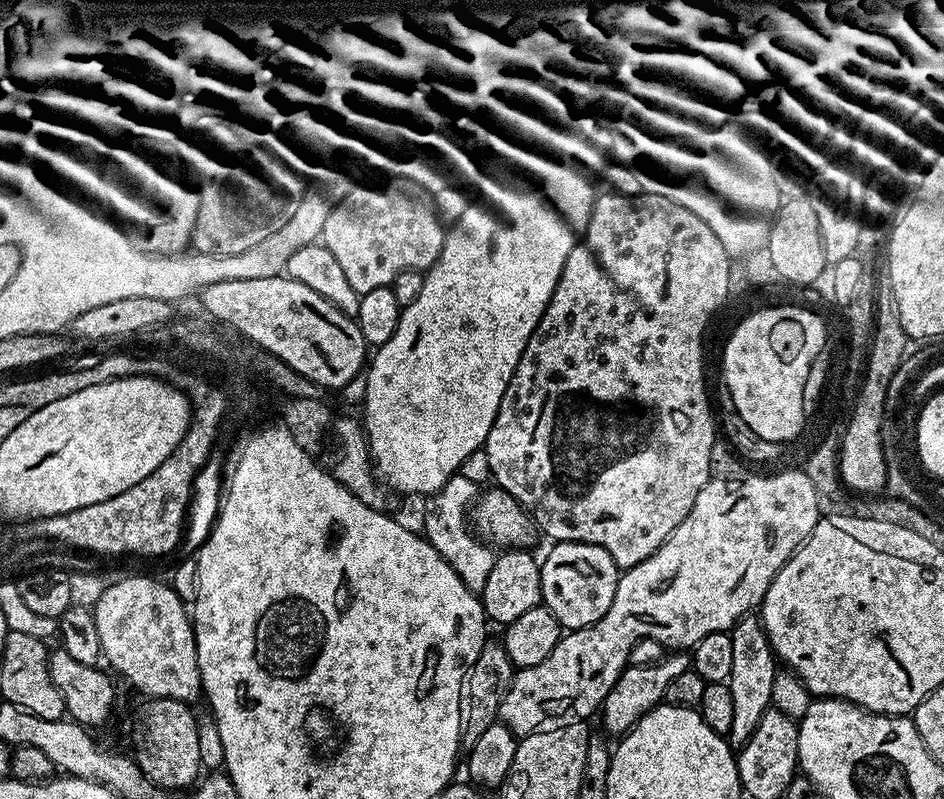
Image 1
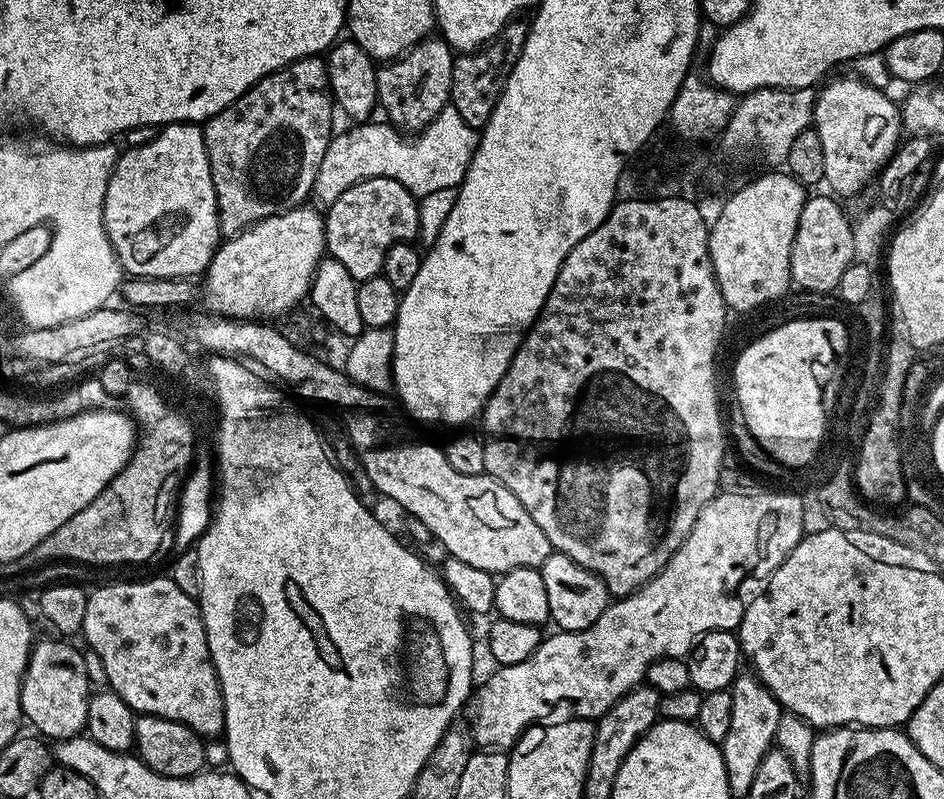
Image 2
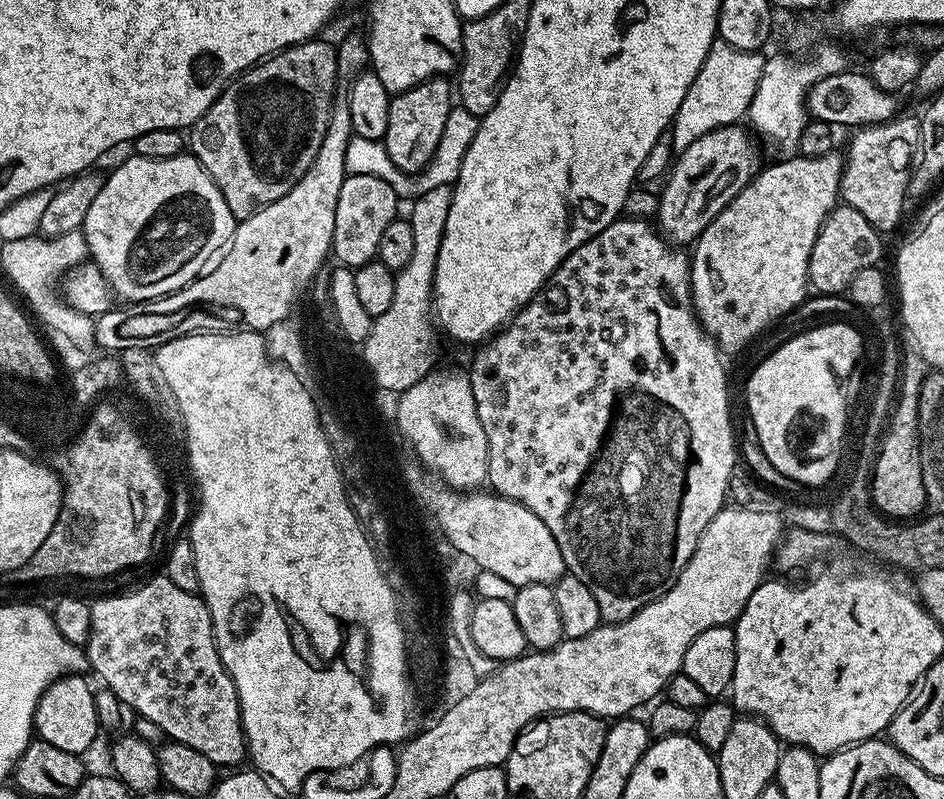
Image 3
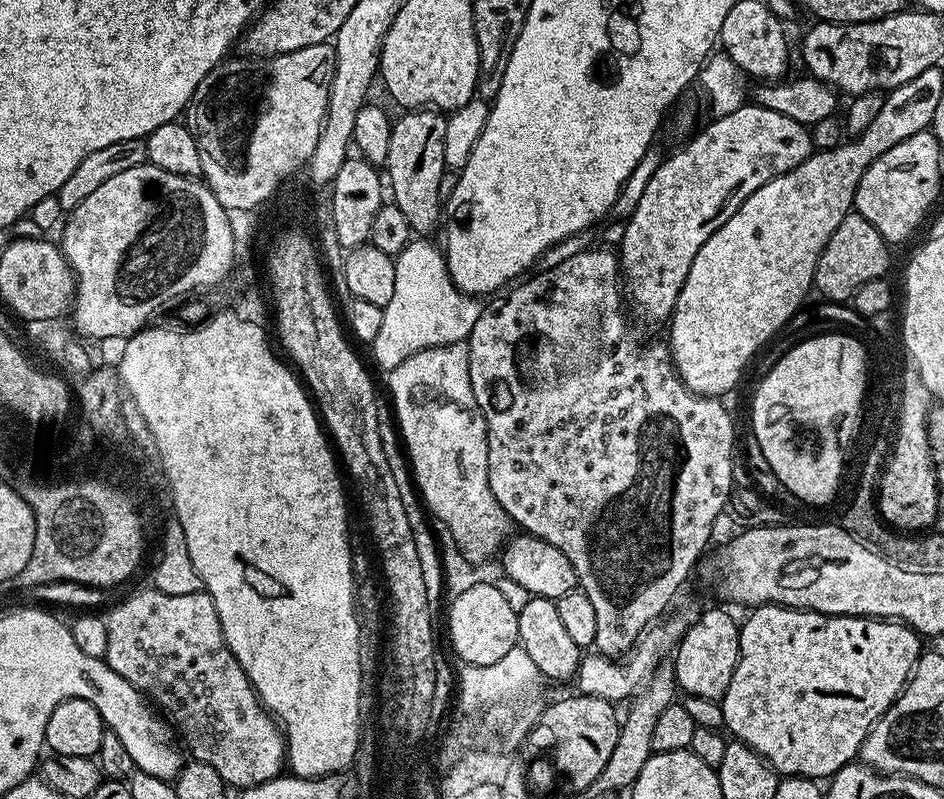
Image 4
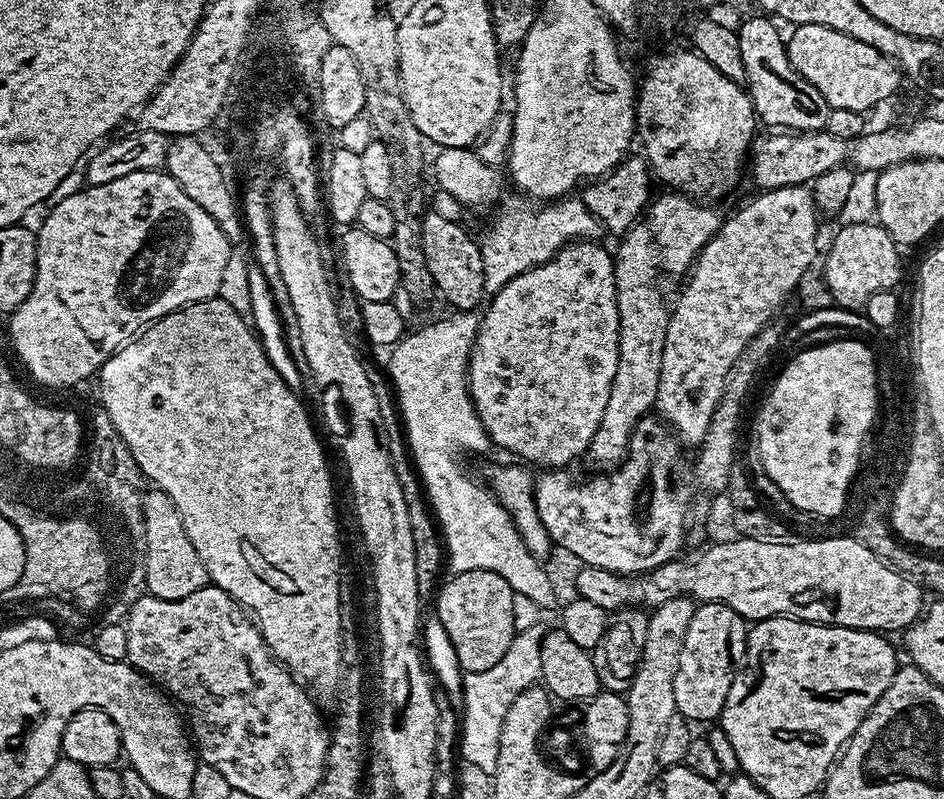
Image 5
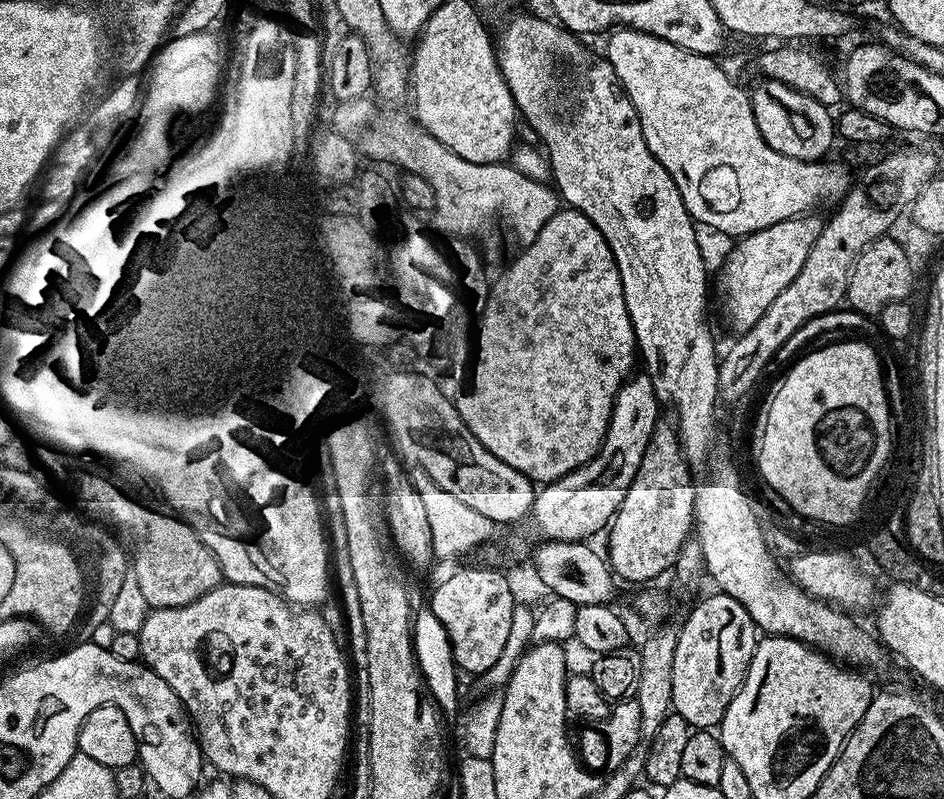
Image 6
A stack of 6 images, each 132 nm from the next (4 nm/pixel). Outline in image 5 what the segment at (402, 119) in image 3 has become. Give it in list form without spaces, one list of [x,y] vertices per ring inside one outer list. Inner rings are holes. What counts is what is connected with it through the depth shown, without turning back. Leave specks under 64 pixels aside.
[[[428,210],[420,220],[422,222],[422,254],[426,254],[428,259],[430,278],[438,296],[441,296],[449,304],[449,309],[457,312],[479,309],[485,299],[486,285],[484,282],[484,263],[477,237],[472,237],[462,225],[455,224],[450,217],[443,216],[444,214],[440,210]]]

